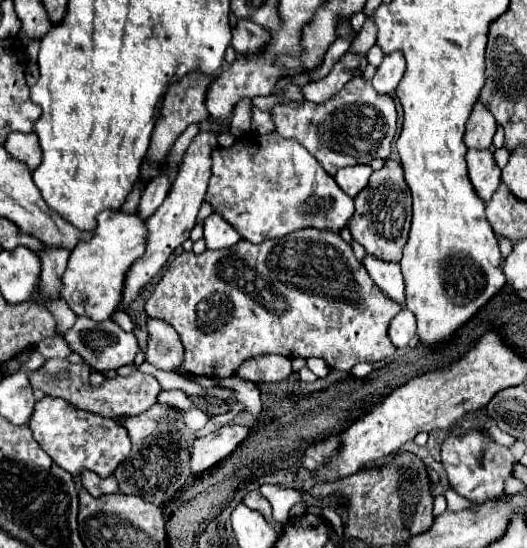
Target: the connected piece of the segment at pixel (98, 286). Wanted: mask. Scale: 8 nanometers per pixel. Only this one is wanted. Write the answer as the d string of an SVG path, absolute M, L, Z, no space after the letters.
M110 210L100 212L96 216L96 222L98 228L92 240L80 242L80 246L76 246L76 250L72 250L70 254L68 268L62 276L62 298L68 302L74 314L88 316L96 322L104 322L112 316L112 312L116 312L116 308L122 302L126 272L146 252L148 226L146 218L140 218L138 214Z

